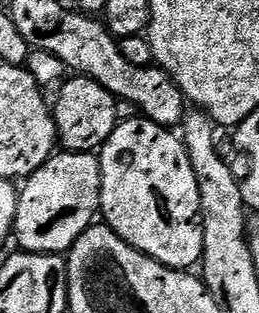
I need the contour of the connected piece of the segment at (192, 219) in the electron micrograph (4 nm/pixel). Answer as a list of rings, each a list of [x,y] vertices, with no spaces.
[[[144,116],[118,121],[111,136],[100,147],[101,208],[104,221],[127,244],[131,244],[148,258],[162,262],[173,270],[188,271],[200,263],[204,253],[204,225],[201,221],[201,197],[195,180],[195,168],[185,150],[184,141],[172,129],[155,124]]]

